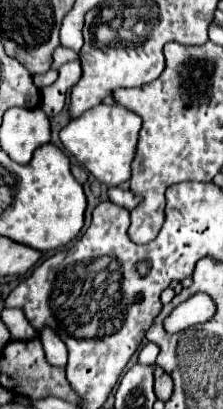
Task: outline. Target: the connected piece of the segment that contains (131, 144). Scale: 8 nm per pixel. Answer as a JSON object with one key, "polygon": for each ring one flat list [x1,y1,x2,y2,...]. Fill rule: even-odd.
{"polygon":[[97,105,89,111,85,111,81,117,69,121,69,125,61,129,59,137,61,137,61,143,65,145,65,151,69,155,73,155,79,161,79,165,85,167,99,183,103,183,107,187,117,187,117,185,129,181,129,177,131,177,131,163,133,163,137,141,139,141,139,129,141,129,141,117,135,115,133,111,129,111,121,105]]}

